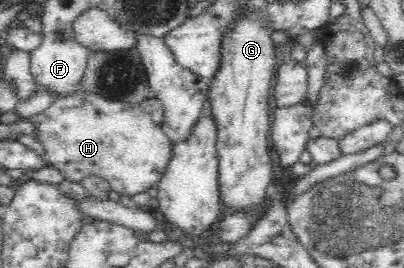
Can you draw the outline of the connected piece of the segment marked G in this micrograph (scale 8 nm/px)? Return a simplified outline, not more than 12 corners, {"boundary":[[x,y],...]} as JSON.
{"boundary":[[241,20],[209,82],[220,203],[249,229],[271,183],[271,33]]}

